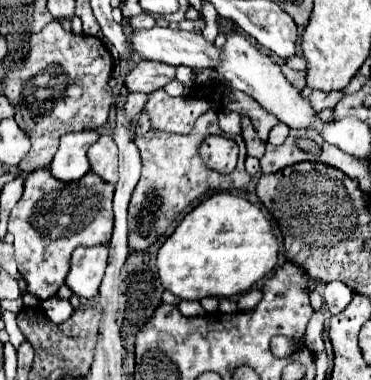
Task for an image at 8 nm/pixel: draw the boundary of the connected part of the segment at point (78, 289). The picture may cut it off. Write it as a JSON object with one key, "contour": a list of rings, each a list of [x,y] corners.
{"contour":[[[107,244],[85,246],[85,250],[75,250],[71,254],[71,272],[67,276],[67,286],[81,298],[95,298],[99,294],[99,284],[103,280],[107,266]]]}

